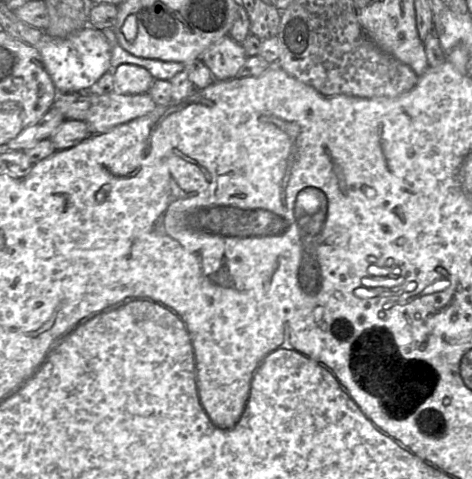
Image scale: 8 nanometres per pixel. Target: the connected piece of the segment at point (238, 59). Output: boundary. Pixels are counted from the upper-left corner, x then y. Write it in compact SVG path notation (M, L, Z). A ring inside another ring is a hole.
M226 35L209 47L201 55L201 60L210 69L215 81L226 81L236 78L247 57L243 46Z

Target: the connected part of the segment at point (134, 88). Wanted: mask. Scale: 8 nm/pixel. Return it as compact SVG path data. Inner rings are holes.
M120 64L111 70L114 79L114 91L121 94L136 95L148 93L154 78L144 67L133 64Z

